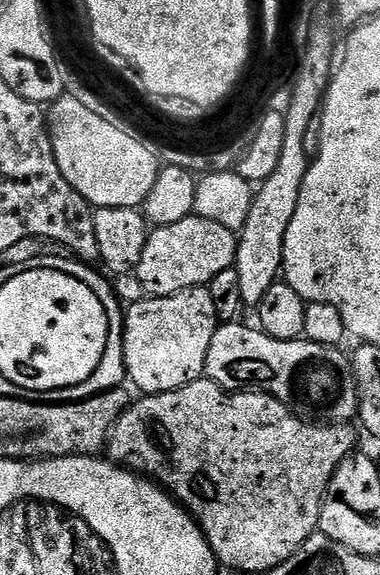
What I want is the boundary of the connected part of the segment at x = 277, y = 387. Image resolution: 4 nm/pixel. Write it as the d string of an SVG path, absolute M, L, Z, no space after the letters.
M224 322L214 330L214 339L206 353L204 376L228 392L259 390L281 400L301 418L319 418L324 422L352 422L360 410L360 395L349 353L339 347L322 346L307 338L279 340L270 338L259 327L247 328L244 322Z

